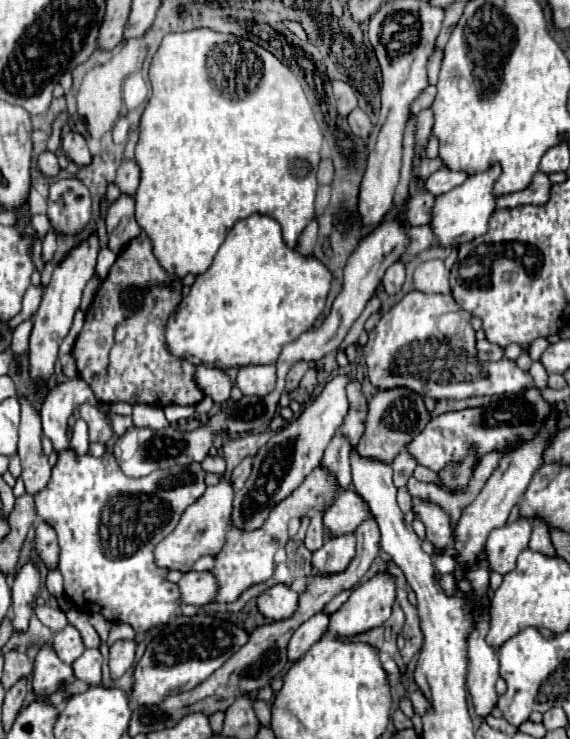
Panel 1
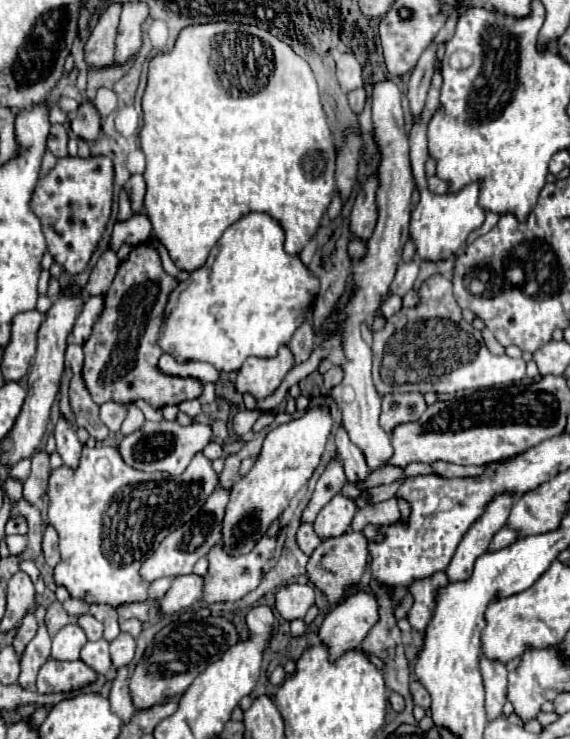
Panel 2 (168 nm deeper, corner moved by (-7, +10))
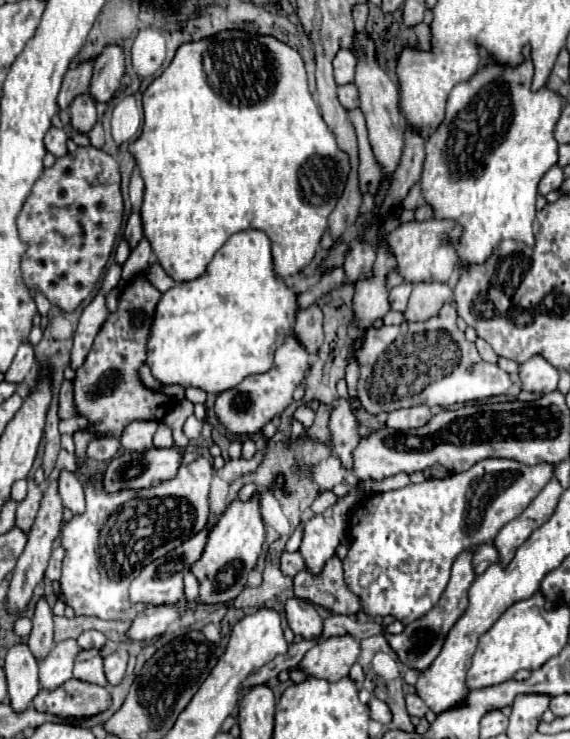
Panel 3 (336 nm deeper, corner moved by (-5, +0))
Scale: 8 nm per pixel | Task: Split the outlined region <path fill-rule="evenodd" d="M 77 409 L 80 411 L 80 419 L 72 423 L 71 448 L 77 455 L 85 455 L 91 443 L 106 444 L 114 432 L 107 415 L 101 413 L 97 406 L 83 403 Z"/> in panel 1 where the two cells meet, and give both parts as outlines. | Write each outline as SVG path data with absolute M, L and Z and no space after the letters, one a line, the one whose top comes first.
M83 403L82 406L77 409L80 411L80 418L87 423L89 443L106 444L114 435L107 415L101 413L101 411L97 409L97 406L90 405L89 403Z
M82 418L76 419L72 423L71 448L77 455L88 454L90 447L87 423Z

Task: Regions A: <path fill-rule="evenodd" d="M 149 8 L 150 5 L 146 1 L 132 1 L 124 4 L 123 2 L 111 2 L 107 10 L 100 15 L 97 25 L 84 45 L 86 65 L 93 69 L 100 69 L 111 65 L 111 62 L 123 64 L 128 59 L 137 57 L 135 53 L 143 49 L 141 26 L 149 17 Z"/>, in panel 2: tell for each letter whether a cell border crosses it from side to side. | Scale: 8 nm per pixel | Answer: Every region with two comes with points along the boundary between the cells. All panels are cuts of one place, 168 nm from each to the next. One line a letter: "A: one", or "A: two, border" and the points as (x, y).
A: two, border (123, 4), (115, 39), (114, 61)

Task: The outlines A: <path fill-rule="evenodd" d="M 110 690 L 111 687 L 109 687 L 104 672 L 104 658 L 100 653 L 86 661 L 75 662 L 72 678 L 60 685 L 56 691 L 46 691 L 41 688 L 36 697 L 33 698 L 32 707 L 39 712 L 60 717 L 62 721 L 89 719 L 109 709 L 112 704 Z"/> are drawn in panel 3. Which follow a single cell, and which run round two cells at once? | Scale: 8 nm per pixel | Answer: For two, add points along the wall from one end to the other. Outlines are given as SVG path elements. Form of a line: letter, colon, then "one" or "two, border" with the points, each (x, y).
A: two, border (72, 678), (90, 682), (108, 686)

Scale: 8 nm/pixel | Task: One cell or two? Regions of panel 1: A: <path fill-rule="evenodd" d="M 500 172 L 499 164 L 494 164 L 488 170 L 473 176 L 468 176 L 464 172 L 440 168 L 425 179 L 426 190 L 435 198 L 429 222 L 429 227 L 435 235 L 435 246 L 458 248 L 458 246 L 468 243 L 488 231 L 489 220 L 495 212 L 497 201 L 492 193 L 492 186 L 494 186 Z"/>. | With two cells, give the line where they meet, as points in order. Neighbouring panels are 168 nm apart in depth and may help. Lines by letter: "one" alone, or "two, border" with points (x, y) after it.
A: two, border (469, 176), (457, 186), (434, 197)

